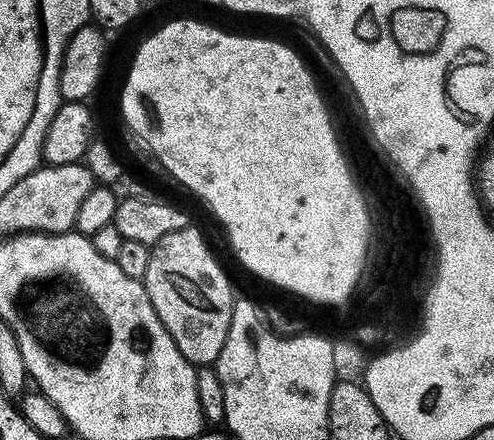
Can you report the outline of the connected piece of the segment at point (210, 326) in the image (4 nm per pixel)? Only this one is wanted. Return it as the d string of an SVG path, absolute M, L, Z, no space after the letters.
M194 224L168 232L164 240L150 247L144 285L156 316L182 355L196 368L214 366L220 356L220 348L224 348L224 340L228 340L236 293L230 287L229 276L214 259L205 236Z

